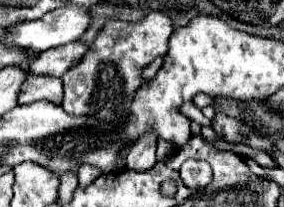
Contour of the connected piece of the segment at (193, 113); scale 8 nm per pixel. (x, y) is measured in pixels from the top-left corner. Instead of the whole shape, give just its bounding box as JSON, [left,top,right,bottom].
[181,103,211,127]

